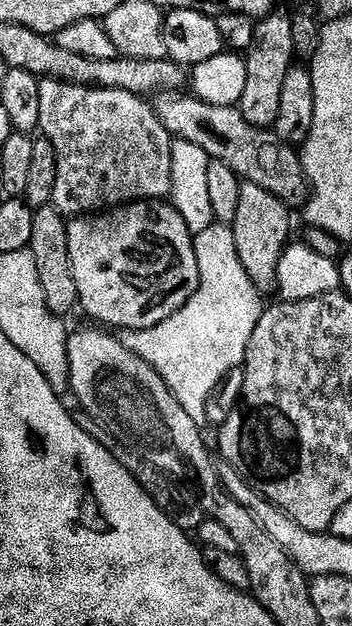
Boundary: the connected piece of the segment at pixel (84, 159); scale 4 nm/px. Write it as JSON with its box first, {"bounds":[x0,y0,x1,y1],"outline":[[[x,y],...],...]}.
{"bounds":[39,78,174,214],"outline":[[[43,78],[39,97],[39,130],[44,138],[55,144],[57,153],[57,179],[51,204],[60,214],[96,214],[131,202],[165,200],[172,195],[171,148],[174,139],[142,95],[108,90],[106,86],[76,86],[60,82],[58,78]]]}

